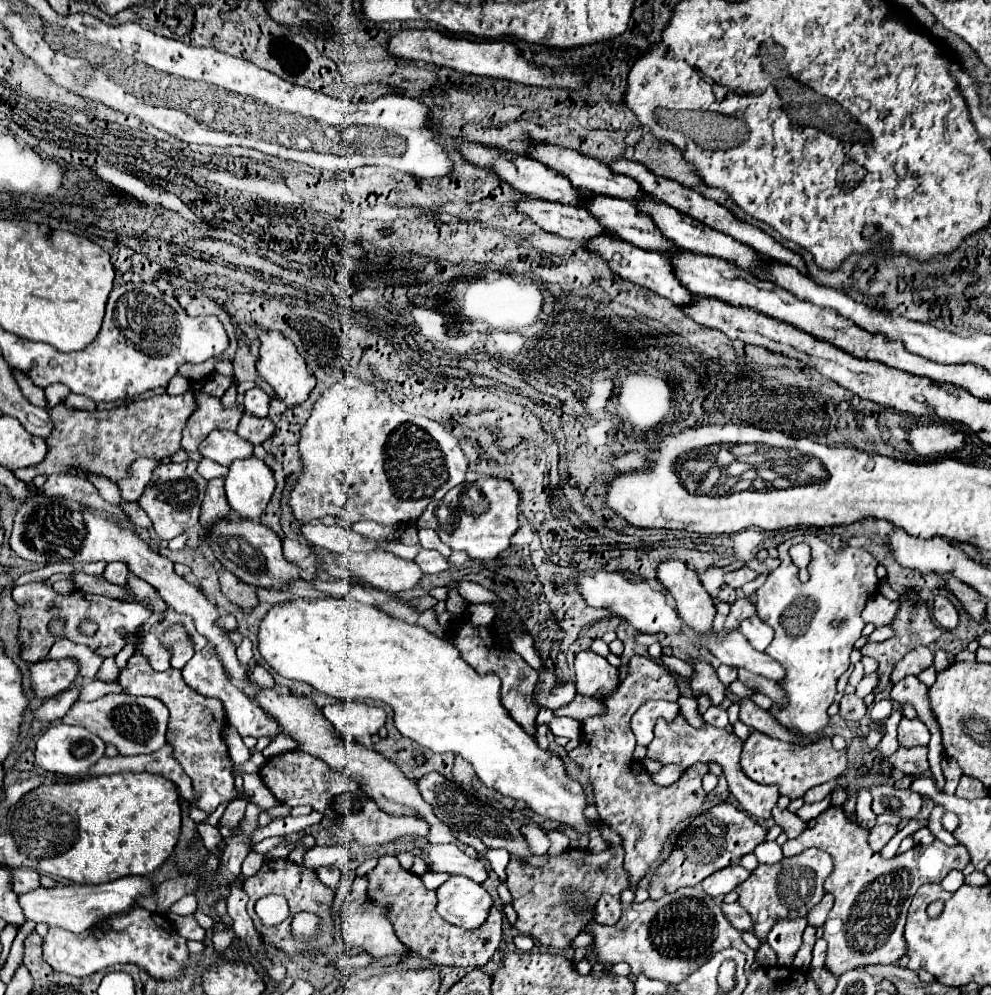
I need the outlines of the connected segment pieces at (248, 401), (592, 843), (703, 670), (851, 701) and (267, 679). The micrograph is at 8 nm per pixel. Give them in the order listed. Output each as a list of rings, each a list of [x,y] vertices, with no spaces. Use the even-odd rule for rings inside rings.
[[[255,387],[255,389],[249,389],[243,397],[243,407],[247,413],[253,413],[255,417],[267,417],[267,411],[269,411],[269,395]]]
[[[595,831],[595,833],[591,833],[591,839],[589,839],[587,849],[589,849],[591,853],[601,853],[601,851],[609,849],[609,843],[607,843],[607,841],[603,841],[601,833],[597,833],[597,831]]]
[[[695,663],[695,675],[693,675],[693,681],[691,681],[691,689],[693,689],[693,695],[703,695],[707,693],[711,697],[711,703],[713,705],[719,705],[727,695],[725,695],[725,685],[719,681],[717,673],[715,673],[715,667],[709,665],[709,663]]]
[[[843,695],[843,699],[841,699],[839,705],[841,705],[839,715],[845,721],[859,721],[865,715],[865,711],[867,711],[863,699],[859,699],[857,695]]]
[[[255,665],[255,669],[249,671],[249,679],[257,685],[263,685],[263,687],[273,687],[275,685],[273,675],[267,669],[263,669],[261,665]]]

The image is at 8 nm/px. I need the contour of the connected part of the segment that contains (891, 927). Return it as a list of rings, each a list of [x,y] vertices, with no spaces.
[[[841,807],[823,811],[813,829],[805,829],[799,837],[787,839],[781,849],[785,857],[791,857],[809,847],[827,851],[835,863],[833,873],[825,881],[825,889],[835,897],[835,907],[829,911],[823,933],[829,943],[825,969],[833,977],[841,977],[841,973],[857,967],[897,963],[905,953],[903,927],[917,889],[923,883],[939,883],[951,869],[963,869],[969,863],[969,853],[963,845],[949,847],[941,841],[927,847],[915,845],[903,855],[881,859],[881,855],[867,845],[867,829],[847,819]]]

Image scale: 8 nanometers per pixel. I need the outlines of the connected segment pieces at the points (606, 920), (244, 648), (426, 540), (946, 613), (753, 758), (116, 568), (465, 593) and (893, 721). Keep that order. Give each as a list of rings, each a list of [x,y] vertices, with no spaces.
[[[601,895],[597,905],[595,905],[595,921],[601,925],[615,925],[621,917],[623,905],[619,901],[619,897],[613,895]]]
[[[243,637],[241,645],[237,647],[237,655],[239,655],[241,663],[251,663],[251,659],[253,659],[253,641]]]
[[[419,529],[419,543],[421,543],[421,547],[435,549],[435,551],[439,551],[445,557],[451,555],[451,549],[437,537],[437,533],[433,529]]]
[[[935,595],[935,605],[933,605],[933,619],[937,621],[939,627],[943,629],[955,629],[959,625],[959,613],[955,609],[955,605],[943,597],[943,595]]]
[[[753,731],[741,753],[741,769],[755,781],[771,781],[779,785],[779,793],[789,799],[799,799],[805,795],[807,789],[821,785],[823,781],[831,781],[845,773],[847,767],[847,749],[833,749],[829,737],[821,737],[815,743],[799,745],[799,743],[785,743],[779,739],[771,739],[759,731]]]
[[[109,563],[103,571],[103,577],[109,581],[109,583],[115,583],[115,585],[125,585],[127,583],[127,567],[123,563]]]
[[[459,581],[457,583],[457,591],[459,595],[469,603],[469,605],[475,605],[475,603],[491,603],[491,605],[499,605],[499,597],[491,591],[487,591],[485,587],[477,585],[477,583],[471,583],[471,581]]]
[[[897,709],[897,711],[893,711],[891,715],[889,715],[889,719],[885,721],[885,727],[887,727],[887,733],[885,733],[885,737],[879,741],[879,745],[877,745],[877,753],[879,753],[879,757],[883,757],[883,759],[887,759],[887,757],[891,757],[893,755],[893,751],[897,751],[899,749],[899,743],[897,743],[897,721],[901,721],[901,709]]]

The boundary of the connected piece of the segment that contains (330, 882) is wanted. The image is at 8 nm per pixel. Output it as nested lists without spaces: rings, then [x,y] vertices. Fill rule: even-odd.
[[[321,867],[317,869],[317,877],[331,889],[337,889],[339,887],[339,881],[341,881],[341,871],[337,867]]]

